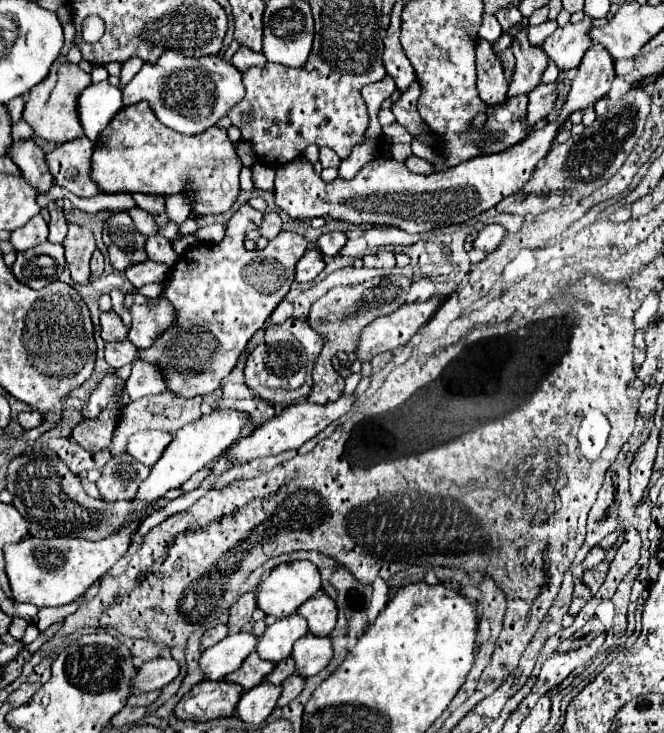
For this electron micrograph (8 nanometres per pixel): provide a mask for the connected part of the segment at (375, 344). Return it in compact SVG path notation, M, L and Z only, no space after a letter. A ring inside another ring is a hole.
M433 295L427 301L415 301L399 307L397 311L377 317L365 331L361 333L361 341L357 347L357 357L361 363L369 361L377 353L395 351L395 343L409 343L409 339L425 325L431 315L445 301L445 295Z

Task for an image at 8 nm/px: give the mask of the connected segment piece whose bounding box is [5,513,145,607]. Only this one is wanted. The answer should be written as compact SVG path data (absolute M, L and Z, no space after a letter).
M133 513L121 529L113 531L113 535L101 541L87 541L79 537L25 537L19 543L7 545L5 571L11 583L13 599L17 603L33 603L35 607L61 607L77 601L127 553L143 517L145 513Z

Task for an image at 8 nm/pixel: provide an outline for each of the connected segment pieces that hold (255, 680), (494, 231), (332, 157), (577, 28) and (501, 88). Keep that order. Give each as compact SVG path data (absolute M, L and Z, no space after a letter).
M251 653L245 663L239 667L239 671L233 671L227 675L231 683L239 683L245 691L253 689L255 685L263 683L265 677L275 669L275 663L261 659L257 653Z
M487 225L487 227L483 227L481 231L479 231L479 235L477 235L477 239L473 241L473 247L475 249L481 249L481 251L485 251L485 253L491 253L491 251L495 251L499 245L501 245L501 241L503 241L503 237L505 237L505 227L501 227L501 225Z
M329 147L321 149L321 159L319 161L323 163L323 167L335 167L335 169L339 169L339 165L341 165L339 155L335 155L335 151L329 149Z
M585 17L577 25L567 23L565 27L557 27L557 31L547 37L541 47L559 69L575 69L581 63L585 51L593 45L593 39L589 39L589 31L591 19Z
M485 39L477 41L477 91L481 99L489 99L491 105L501 105L507 99L509 83L503 75L503 65L493 51L493 45Z

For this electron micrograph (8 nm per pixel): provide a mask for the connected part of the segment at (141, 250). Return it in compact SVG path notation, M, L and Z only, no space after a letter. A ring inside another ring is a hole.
M115 213L103 229L103 241L111 255L111 265L127 269L133 263L145 263L147 237L137 231L133 219L127 213Z

